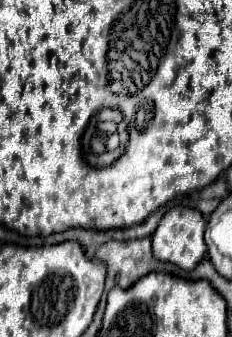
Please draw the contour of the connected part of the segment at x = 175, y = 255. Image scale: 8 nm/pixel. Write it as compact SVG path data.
M190 207L170 209L160 219L160 225L158 225L156 233L152 235L152 251L154 251L156 259L166 261L166 263L174 263L186 271L192 271L192 267L196 267L196 263L200 263L200 259L206 253L204 227L206 227L206 221L198 209L190 209Z

